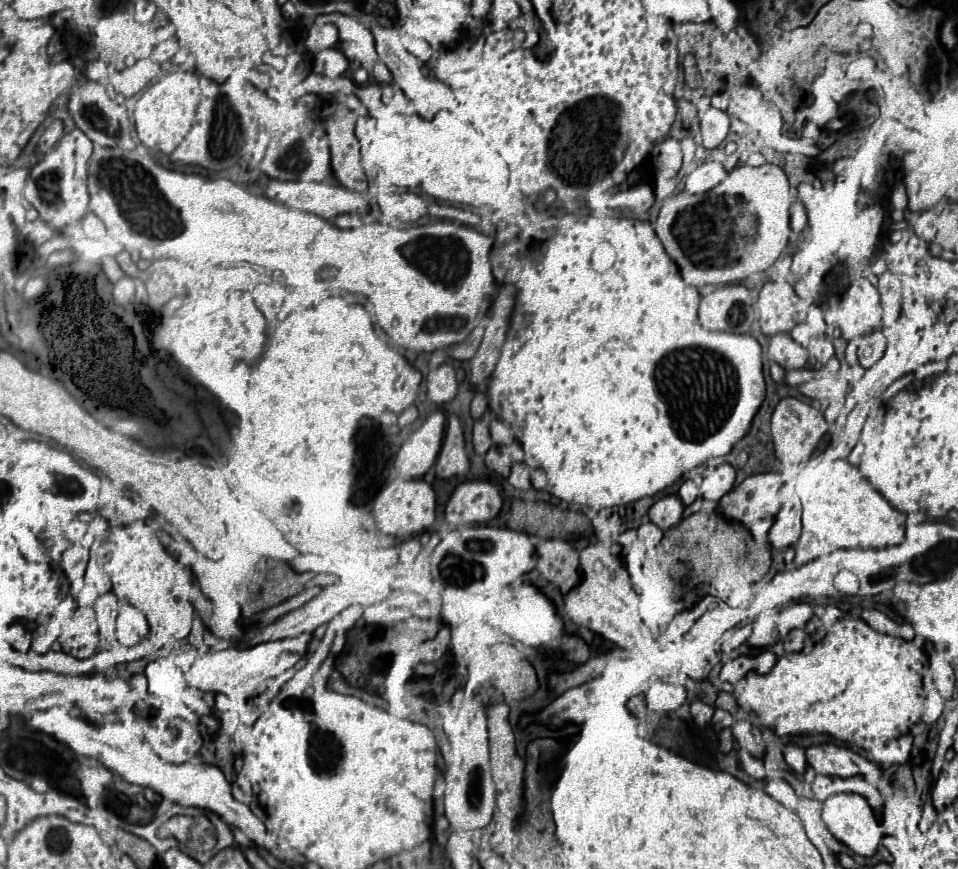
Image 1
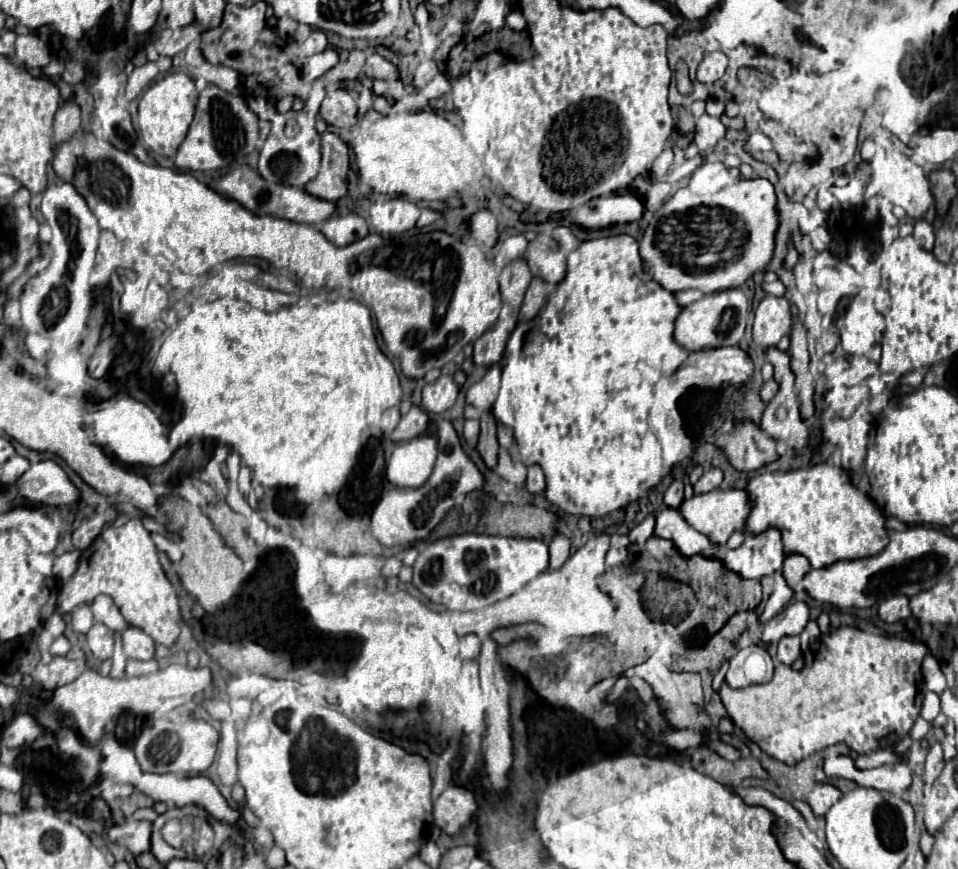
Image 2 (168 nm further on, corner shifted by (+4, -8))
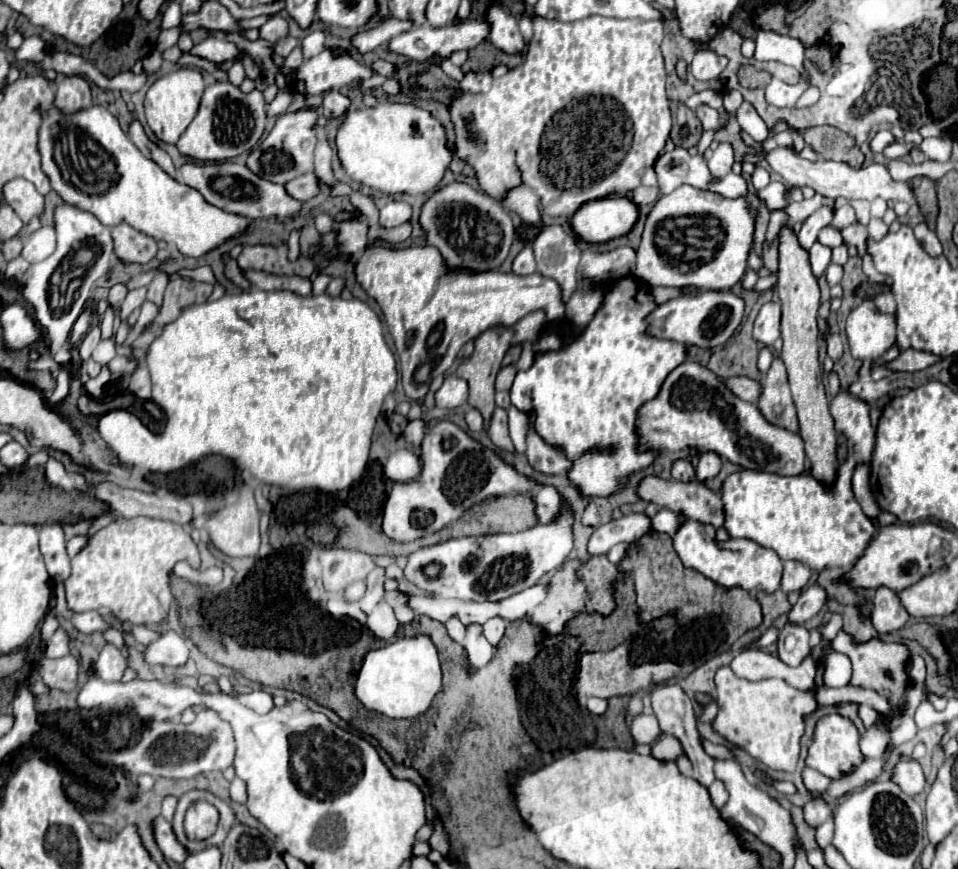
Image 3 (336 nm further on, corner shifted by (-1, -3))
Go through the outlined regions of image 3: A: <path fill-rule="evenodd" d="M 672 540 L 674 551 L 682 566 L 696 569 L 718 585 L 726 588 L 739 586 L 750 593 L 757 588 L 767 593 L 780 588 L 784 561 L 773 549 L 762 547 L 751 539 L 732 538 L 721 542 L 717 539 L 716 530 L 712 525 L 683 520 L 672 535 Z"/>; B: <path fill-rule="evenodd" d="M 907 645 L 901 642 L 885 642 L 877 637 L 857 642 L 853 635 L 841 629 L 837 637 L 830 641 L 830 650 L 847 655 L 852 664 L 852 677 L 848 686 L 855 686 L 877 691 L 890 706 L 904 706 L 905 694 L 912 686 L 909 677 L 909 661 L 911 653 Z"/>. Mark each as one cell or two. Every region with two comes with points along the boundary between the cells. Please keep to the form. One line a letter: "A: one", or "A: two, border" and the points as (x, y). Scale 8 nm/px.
A: one
B: one

